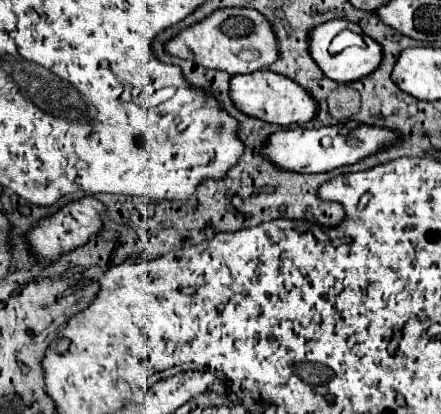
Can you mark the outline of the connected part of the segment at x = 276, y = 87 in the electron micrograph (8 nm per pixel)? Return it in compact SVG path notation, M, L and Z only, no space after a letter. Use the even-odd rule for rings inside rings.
M269 69L255 71L249 75L231 75L229 97L241 113L267 121L267 123L283 125L283 127L293 125L293 123L303 125L303 123L311 121L317 113L317 105L305 89L299 89L299 85L295 85L295 81L285 79L283 75L277 75Z

